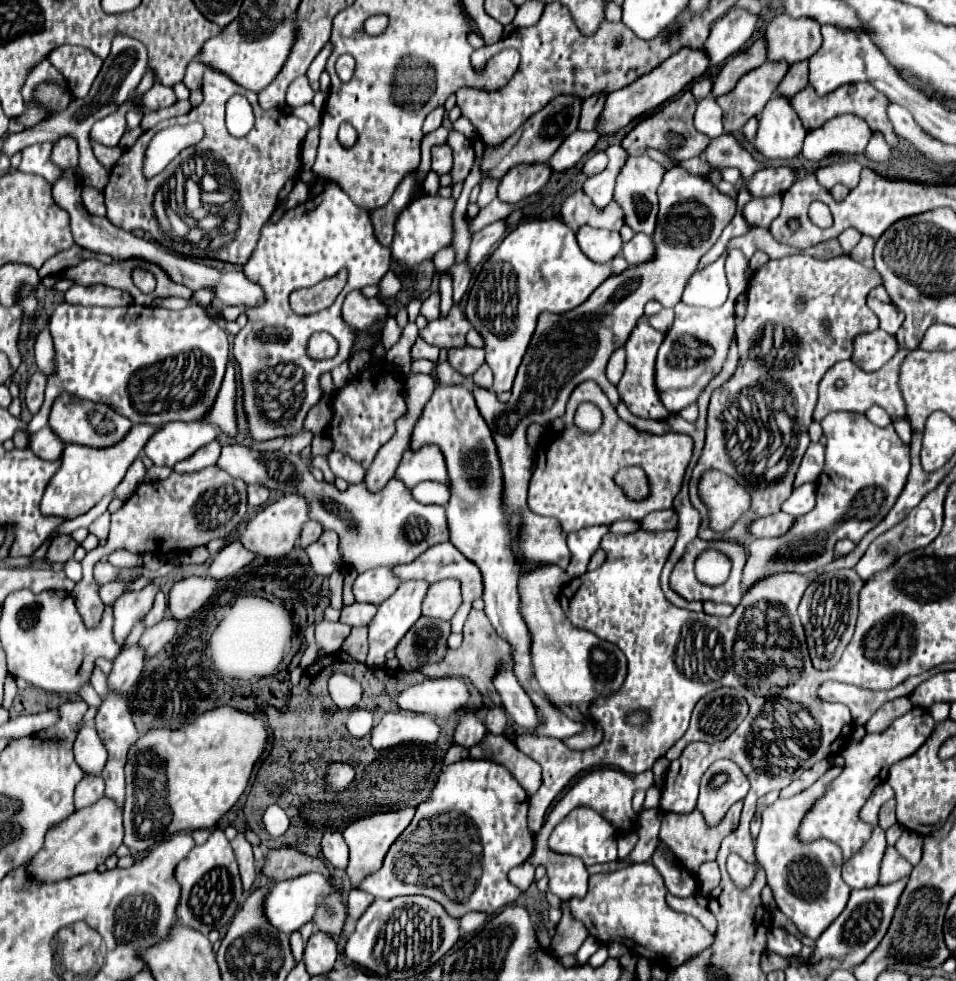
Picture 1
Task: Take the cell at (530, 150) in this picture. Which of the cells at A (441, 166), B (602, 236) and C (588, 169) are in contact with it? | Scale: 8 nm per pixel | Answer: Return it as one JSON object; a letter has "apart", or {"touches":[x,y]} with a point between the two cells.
{"A":"apart","B":"apart","C":"apart"}

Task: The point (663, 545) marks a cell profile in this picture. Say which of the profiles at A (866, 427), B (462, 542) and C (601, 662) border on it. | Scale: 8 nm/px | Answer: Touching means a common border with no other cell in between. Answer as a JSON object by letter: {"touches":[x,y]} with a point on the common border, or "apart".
{"A":{"touches":[775,574]},"B":{"touches":[548,736]},"C":{"touches":[600,638]}}

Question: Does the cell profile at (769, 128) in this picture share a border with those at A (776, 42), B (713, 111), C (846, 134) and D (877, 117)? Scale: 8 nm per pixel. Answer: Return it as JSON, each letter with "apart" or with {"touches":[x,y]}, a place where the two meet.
{"A":"apart","B":"apart","C":{"touches":[802,143]},"D":{"touches":[797,115]}}

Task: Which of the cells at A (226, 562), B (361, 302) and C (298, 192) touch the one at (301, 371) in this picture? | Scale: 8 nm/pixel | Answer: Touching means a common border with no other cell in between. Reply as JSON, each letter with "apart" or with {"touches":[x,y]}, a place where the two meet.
{"A":"apart","B":{"touches":[344,319]},"C":{"touches":[300,203]}}

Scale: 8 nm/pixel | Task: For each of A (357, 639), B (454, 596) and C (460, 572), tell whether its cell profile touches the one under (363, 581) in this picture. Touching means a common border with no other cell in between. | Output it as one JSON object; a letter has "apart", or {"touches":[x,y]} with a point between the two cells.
{"A":"apart","B":"apart","C":{"touches":[394,575]}}

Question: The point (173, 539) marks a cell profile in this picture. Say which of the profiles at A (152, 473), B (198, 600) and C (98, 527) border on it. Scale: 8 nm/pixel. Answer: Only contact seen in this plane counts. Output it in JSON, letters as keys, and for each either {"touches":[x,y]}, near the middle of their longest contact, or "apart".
{"A":{"touches":[158,479]},"B":"apart","C":{"touches":[110,526]}}

